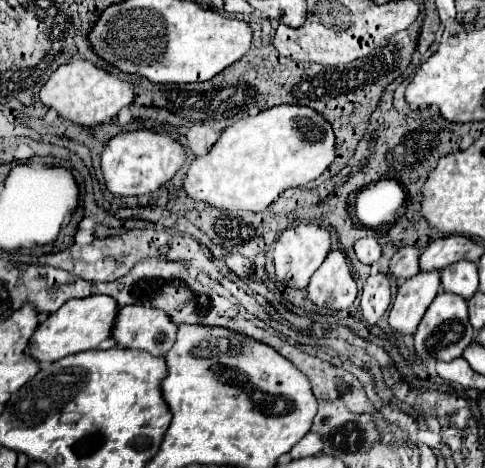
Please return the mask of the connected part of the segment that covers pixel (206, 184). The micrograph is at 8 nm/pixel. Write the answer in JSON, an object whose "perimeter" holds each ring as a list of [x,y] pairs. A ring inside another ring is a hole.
{"perimeter":[[[274,106],[224,128],[210,152],[192,160],[182,190],[188,198],[224,212],[264,212],[284,190],[316,180],[332,160],[334,132],[316,110]]]}

